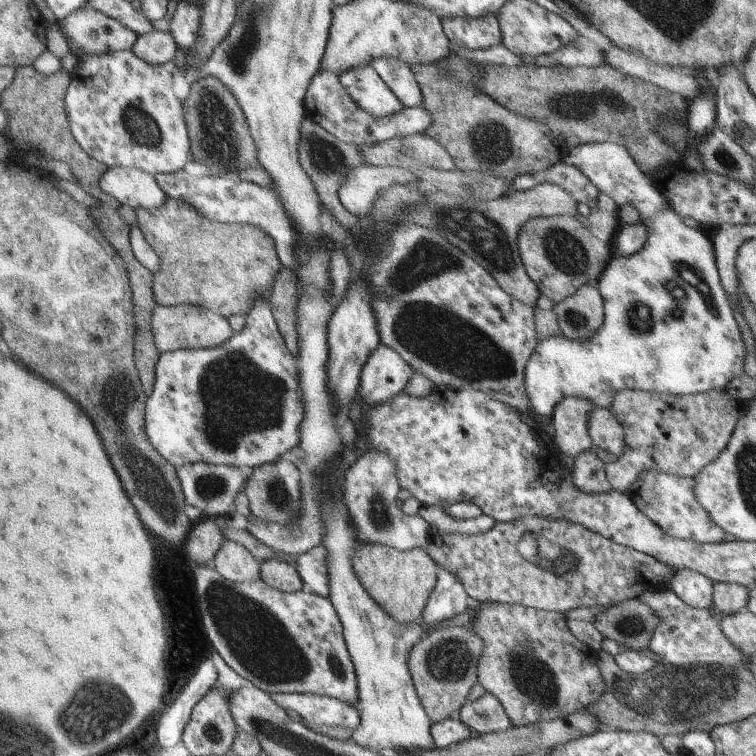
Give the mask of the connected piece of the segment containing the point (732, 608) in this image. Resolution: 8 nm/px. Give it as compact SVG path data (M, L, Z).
M712 581L712 584L715 594L709 610L712 616L716 616L716 619L720 621L722 616L736 614L736 612L742 612L742 610L747 609L750 594L748 594L746 586L715 581Z

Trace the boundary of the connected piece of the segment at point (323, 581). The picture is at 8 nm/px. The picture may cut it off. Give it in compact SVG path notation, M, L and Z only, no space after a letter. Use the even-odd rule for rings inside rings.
M318 545L304 552L297 559L300 576L304 579L304 591L329 598L327 554Z

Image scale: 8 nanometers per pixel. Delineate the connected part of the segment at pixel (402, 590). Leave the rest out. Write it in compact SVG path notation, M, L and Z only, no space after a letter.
M362 542L354 551L354 560L356 568L356 578L362 580L364 588L370 592L370 595L380 606L392 614L398 622L419 622L423 616L423 610L430 600L431 593L434 592L436 581L439 576L439 566L434 562L434 558L428 554L423 547L410 548L410 550L396 550L384 544L370 544Z

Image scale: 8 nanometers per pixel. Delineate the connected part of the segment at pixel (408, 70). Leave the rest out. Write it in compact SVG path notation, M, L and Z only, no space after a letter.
M376 58L370 60L370 67L391 87L391 90L399 96L400 102L408 108L423 105L422 94L419 85L416 83L412 68L406 62L398 58Z

